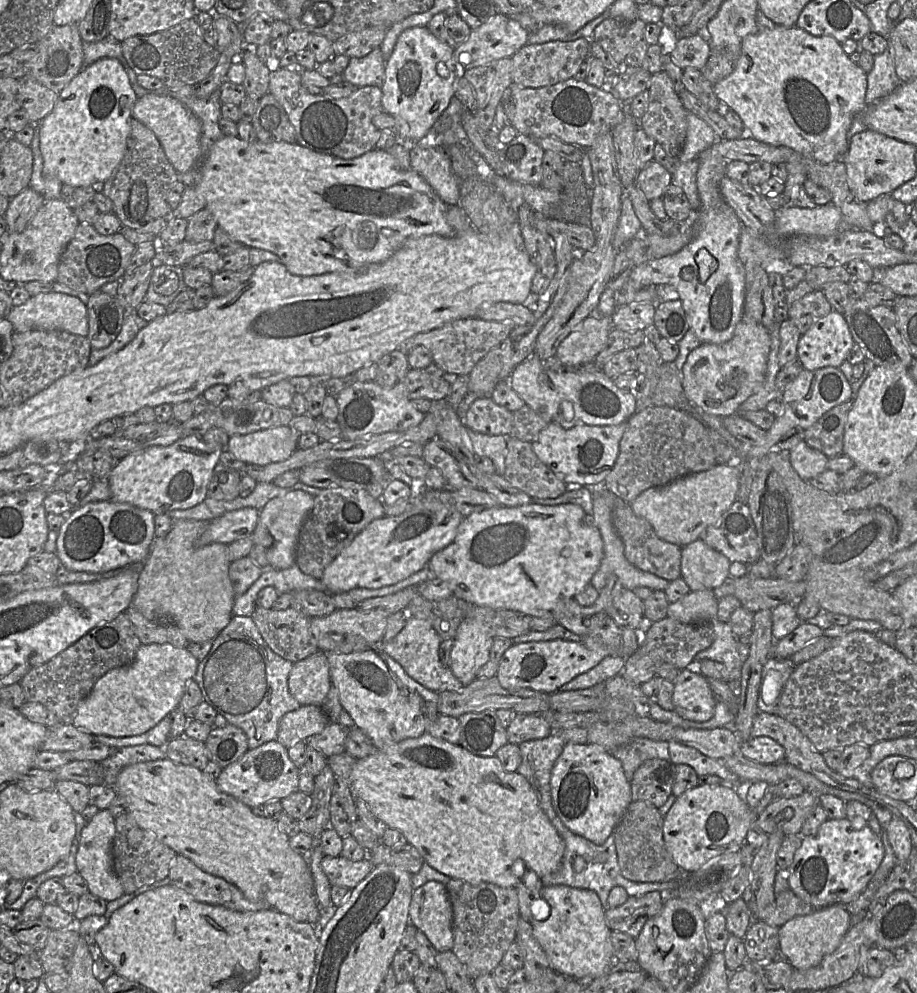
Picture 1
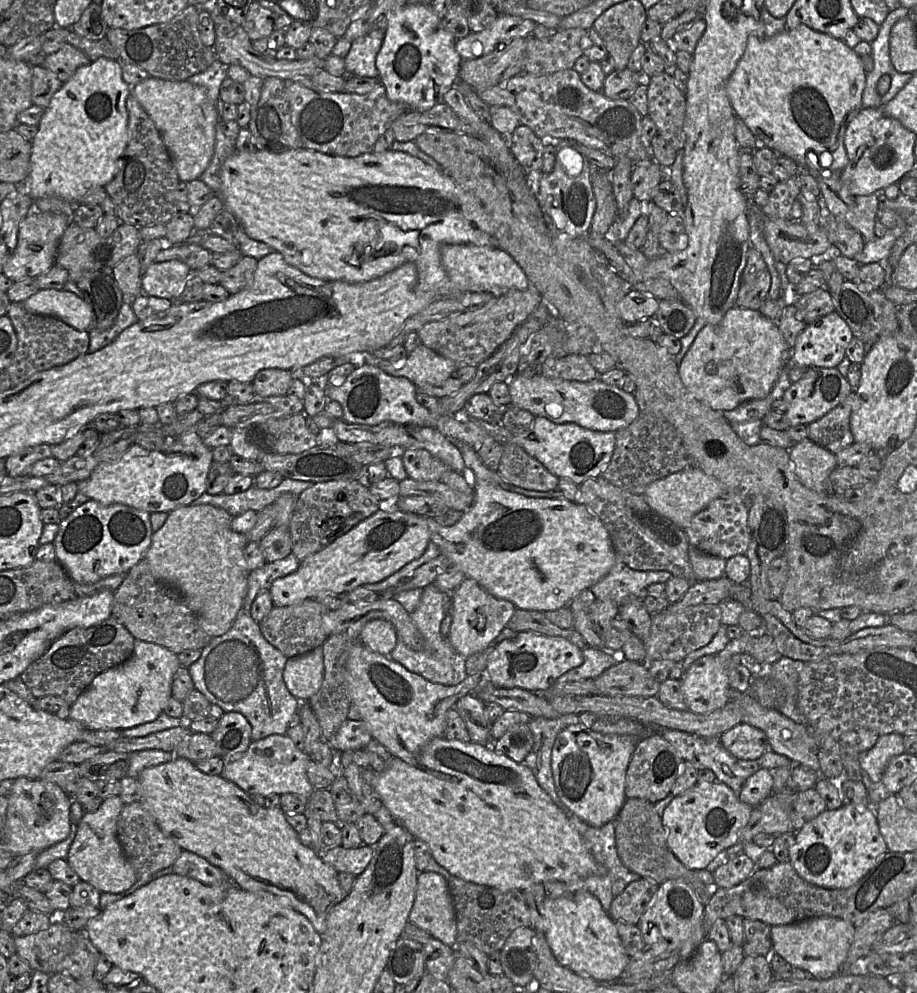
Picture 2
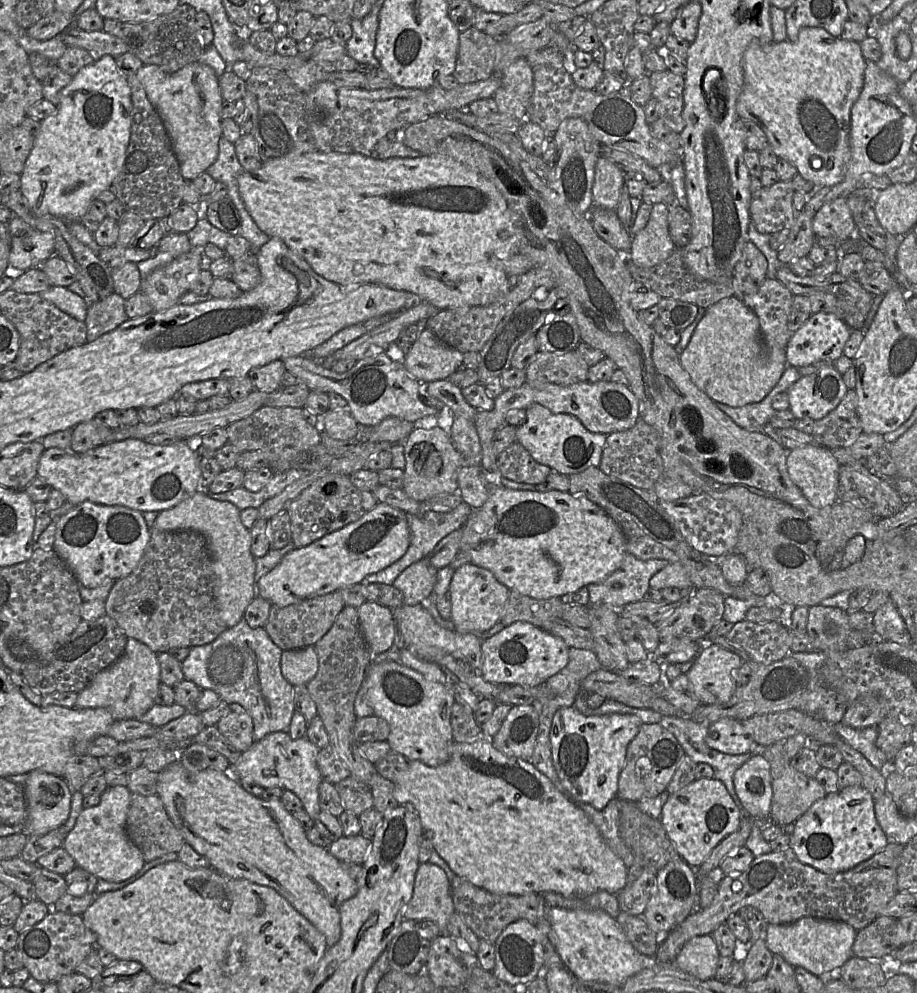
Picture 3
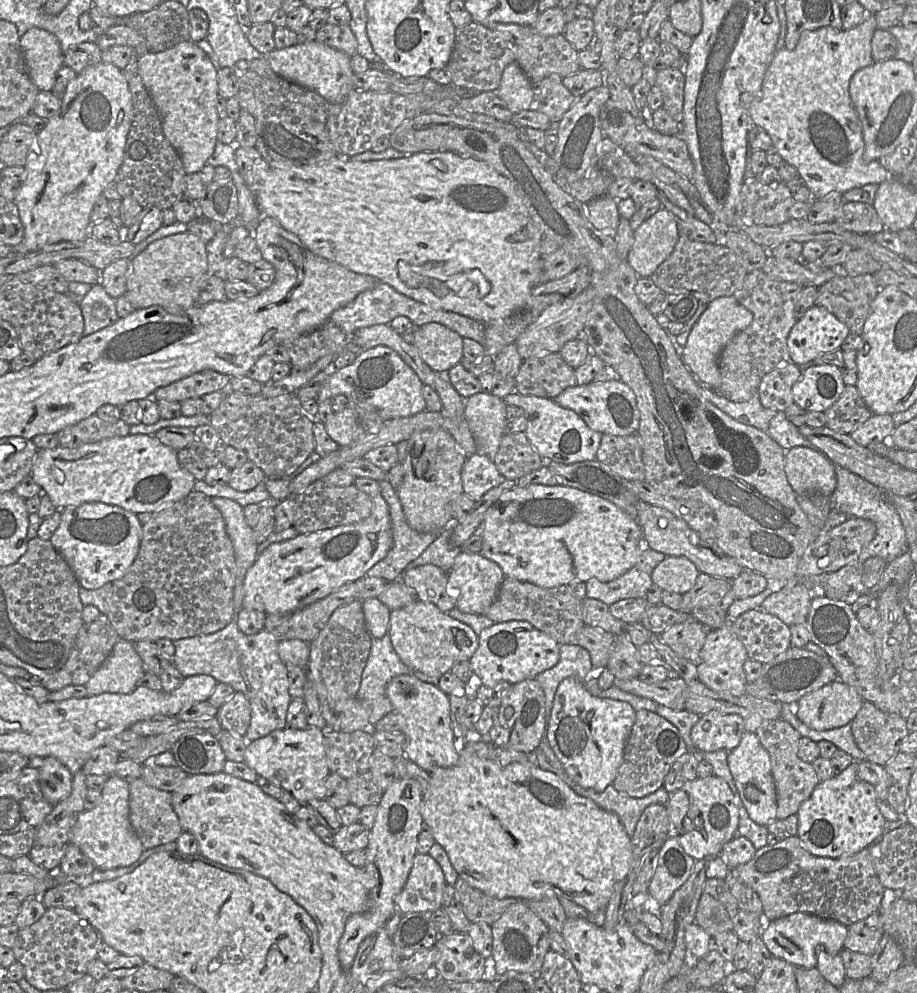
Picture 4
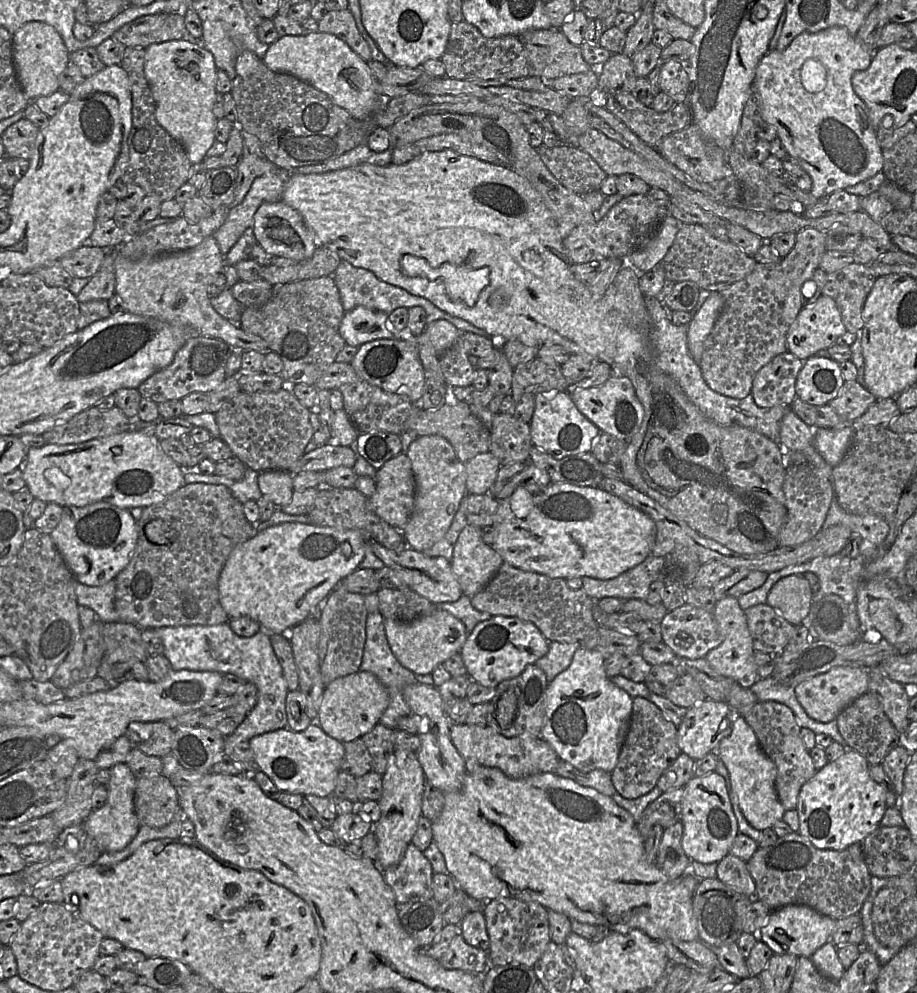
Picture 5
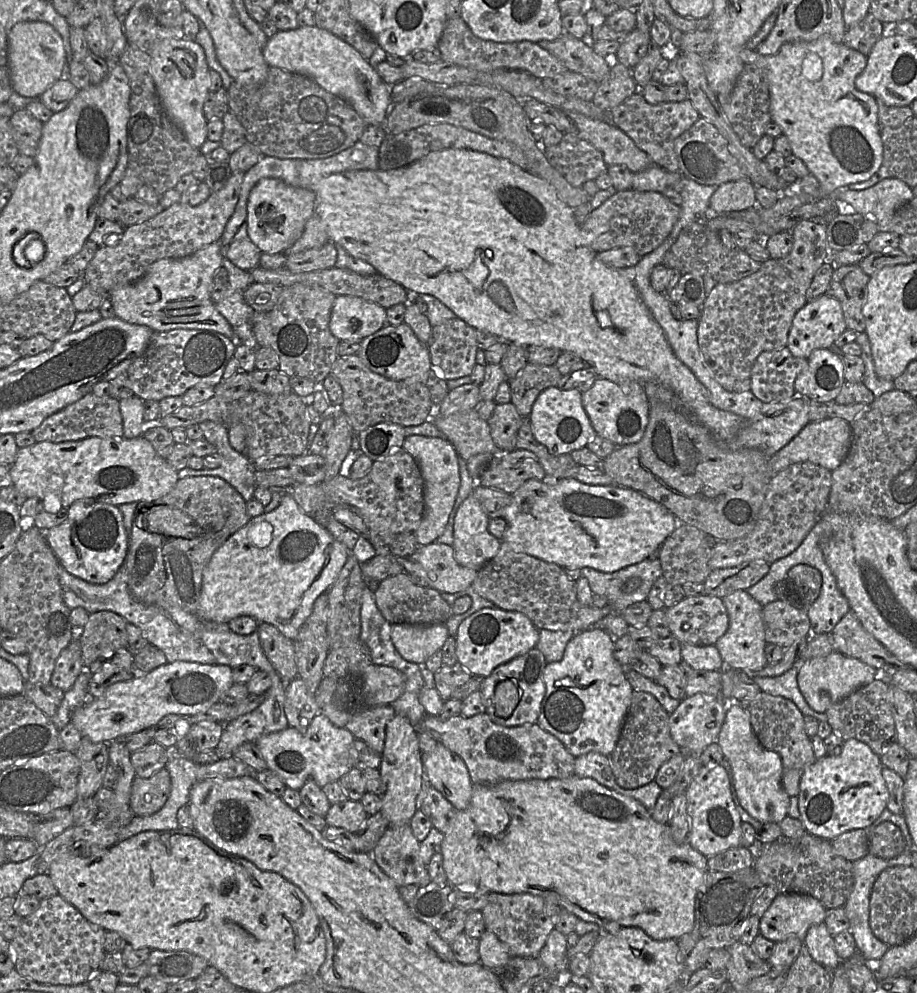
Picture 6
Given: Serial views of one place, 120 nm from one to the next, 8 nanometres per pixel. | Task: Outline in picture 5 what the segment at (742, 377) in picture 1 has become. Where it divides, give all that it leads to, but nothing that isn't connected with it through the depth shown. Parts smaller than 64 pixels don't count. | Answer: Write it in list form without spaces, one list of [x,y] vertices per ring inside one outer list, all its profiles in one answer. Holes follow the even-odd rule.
[[[712,292],[697,314],[688,324],[687,346],[690,355],[700,365],[704,342],[723,309],[720,292]]]

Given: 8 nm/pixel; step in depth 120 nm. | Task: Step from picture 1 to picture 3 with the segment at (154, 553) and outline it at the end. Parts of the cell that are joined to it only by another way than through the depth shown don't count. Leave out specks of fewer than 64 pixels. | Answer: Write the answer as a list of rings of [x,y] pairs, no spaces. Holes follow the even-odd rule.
[[[196,492],[174,507],[158,512],[153,526],[155,529],[163,531],[193,530],[205,538],[211,557],[213,597],[219,616],[227,628],[233,627],[243,618],[245,609],[257,595],[254,580],[256,558],[251,553],[250,531],[242,524],[240,512],[231,502],[215,500],[202,492]]]

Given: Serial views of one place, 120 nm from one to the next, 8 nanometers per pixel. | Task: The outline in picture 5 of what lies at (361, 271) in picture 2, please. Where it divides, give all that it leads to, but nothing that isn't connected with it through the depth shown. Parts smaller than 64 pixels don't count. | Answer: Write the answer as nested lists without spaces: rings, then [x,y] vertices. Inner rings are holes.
[[[451,149],[425,152],[402,165],[362,164],[326,173],[293,174],[285,183],[281,201],[297,210],[306,226],[316,234],[318,242],[337,253],[341,260],[346,260],[355,267],[370,270],[384,282],[403,288],[413,295],[426,298],[451,316],[464,319],[483,329],[492,338],[499,339],[503,343],[507,340],[519,340],[529,346],[540,346],[544,343],[559,344],[570,354],[588,354],[597,361],[605,362],[610,366],[614,364],[618,330],[621,330],[621,326],[631,323],[628,302],[622,294],[617,292],[613,283],[599,300],[593,301],[587,283],[581,282],[573,276],[572,263],[563,245],[563,239],[558,233],[558,222],[546,207],[539,193],[525,178],[502,165],[462,155]]]

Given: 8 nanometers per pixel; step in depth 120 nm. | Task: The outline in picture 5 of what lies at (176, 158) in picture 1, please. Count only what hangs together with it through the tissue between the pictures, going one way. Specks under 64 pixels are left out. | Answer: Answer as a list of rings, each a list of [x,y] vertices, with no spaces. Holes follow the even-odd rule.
[[[184,39],[151,44],[145,48],[144,73],[155,101],[156,121],[184,147],[191,164],[202,162],[216,140],[218,119],[213,114],[213,105],[217,93],[217,67],[213,55],[207,49]]]

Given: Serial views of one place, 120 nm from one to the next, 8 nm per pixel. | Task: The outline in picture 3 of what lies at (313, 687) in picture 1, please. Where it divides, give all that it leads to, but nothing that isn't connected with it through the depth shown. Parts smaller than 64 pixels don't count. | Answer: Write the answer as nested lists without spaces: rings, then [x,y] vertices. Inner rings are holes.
[[[314,646],[286,650],[281,655],[281,673],[292,685],[307,685],[318,671],[318,656]]]

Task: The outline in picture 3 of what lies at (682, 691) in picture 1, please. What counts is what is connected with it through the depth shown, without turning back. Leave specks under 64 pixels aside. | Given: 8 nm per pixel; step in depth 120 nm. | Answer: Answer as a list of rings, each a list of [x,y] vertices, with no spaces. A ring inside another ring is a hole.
[[[715,643],[699,651],[686,675],[701,705],[730,700],[739,686],[736,671],[743,662],[739,655]]]

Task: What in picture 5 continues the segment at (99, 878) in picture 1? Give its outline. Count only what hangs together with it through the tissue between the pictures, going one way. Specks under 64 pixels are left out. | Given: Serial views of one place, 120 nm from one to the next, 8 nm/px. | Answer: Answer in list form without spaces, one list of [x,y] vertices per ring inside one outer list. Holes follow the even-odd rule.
[[[118,763],[110,769],[108,797],[105,804],[93,810],[84,820],[86,833],[92,837],[102,852],[118,852],[125,849],[138,833],[140,824],[135,814],[134,792],[136,778],[126,763]]]

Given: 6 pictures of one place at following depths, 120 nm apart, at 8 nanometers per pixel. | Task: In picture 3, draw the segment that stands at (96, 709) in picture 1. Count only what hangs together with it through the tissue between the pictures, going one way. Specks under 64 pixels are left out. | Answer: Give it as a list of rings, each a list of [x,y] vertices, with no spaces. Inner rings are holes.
[[[128,638],[123,654],[109,667],[102,670],[78,694],[75,707],[106,708],[115,721],[137,719],[155,704],[160,680],[157,654],[144,643]]]

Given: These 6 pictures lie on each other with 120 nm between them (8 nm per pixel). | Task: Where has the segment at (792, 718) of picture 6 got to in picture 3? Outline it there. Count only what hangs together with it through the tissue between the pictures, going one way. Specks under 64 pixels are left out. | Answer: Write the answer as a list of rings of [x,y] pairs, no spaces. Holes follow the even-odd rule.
[[[785,740],[764,747],[763,755],[771,766],[773,797],[770,818],[773,823],[780,826],[796,822],[813,803],[823,798],[826,792],[816,778],[808,777],[793,767],[792,760],[785,751]]]

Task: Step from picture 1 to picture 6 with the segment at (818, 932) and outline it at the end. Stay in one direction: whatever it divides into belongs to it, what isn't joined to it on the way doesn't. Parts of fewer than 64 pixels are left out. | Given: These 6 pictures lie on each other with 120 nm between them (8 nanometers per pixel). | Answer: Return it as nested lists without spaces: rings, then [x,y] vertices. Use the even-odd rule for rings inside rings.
[[[781,893],[775,897],[760,918],[759,934],[774,943],[790,937],[798,937],[804,941],[808,929],[813,925],[824,923],[825,915],[826,908],[816,898],[805,894]]]

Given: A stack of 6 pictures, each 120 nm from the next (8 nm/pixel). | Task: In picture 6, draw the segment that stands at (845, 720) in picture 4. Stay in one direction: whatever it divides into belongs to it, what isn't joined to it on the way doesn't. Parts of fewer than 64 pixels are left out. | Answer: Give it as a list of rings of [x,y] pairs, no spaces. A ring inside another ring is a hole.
[[[834,651],[826,656],[806,660],[798,670],[798,687],[809,706],[820,713],[875,680],[876,669],[856,658]]]

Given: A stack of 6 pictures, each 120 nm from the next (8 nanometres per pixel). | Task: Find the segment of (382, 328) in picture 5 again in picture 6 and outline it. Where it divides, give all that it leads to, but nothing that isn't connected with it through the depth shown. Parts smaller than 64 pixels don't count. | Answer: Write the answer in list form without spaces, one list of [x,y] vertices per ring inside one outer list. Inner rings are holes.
[[[337,295],[329,328],[341,341],[360,342],[387,325],[386,309],[360,297]]]

